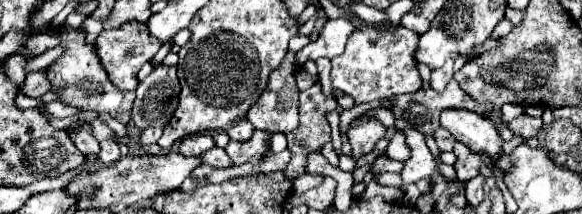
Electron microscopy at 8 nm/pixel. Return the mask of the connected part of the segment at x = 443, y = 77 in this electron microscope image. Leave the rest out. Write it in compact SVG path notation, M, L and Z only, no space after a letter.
M447 62L441 70L431 72L431 88L437 92L443 92L451 78L453 78L453 62Z

